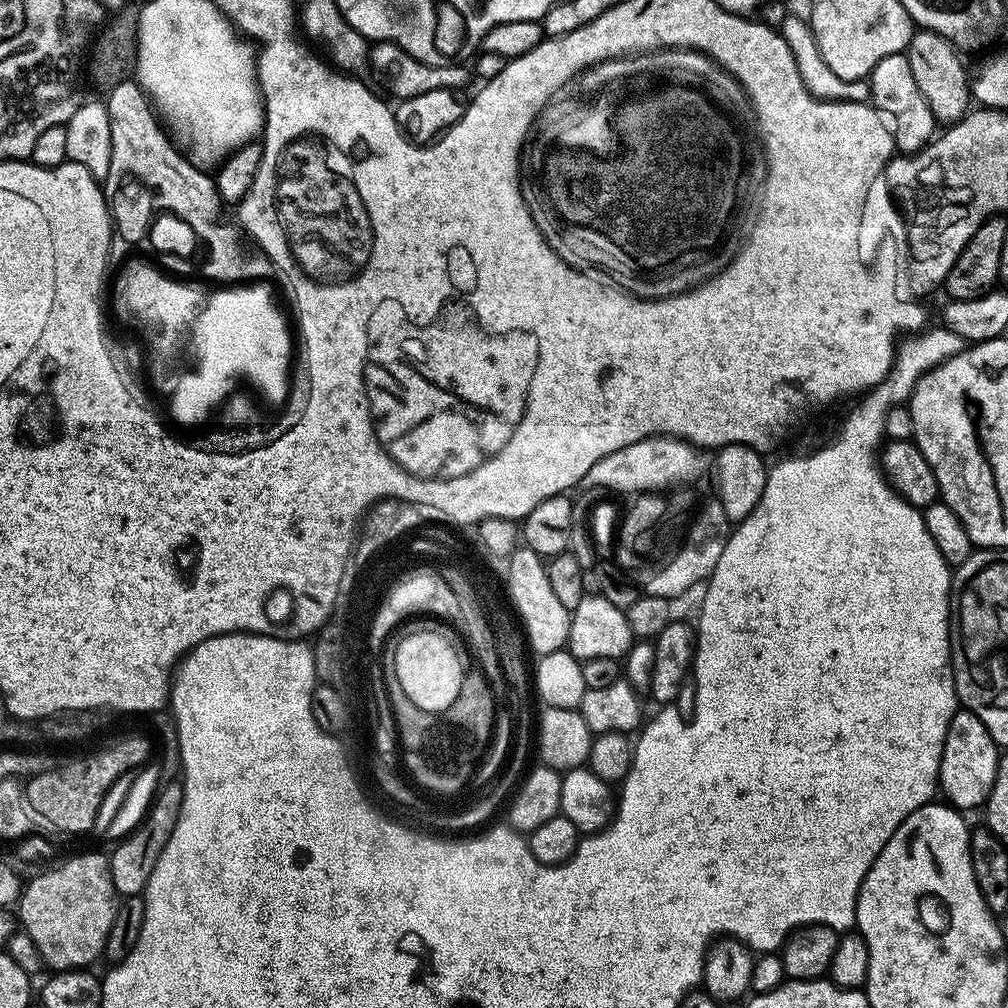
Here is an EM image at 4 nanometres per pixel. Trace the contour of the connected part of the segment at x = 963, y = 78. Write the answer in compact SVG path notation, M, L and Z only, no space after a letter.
M916 30L912 33L906 55L914 74L914 86L922 90L922 98L926 98L926 106L930 106L933 118L944 126L963 120L970 108L970 72L964 69L961 53L954 45L933 32Z

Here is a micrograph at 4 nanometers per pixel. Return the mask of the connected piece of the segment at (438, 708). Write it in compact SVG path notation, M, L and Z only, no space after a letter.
M412 632L404 636L396 644L391 653L394 658L394 670L398 674L398 682L402 690L406 690L406 698L427 712L441 712L458 698L458 690L462 690L462 682L466 675L466 667L460 661L456 648L440 632Z

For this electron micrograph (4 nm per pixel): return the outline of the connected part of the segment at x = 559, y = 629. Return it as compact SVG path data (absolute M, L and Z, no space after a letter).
M520 546L512 553L507 564L508 594L519 623L526 633L527 647L531 651L533 648L537 657L561 651L568 642L572 617L566 610L566 606L558 602L558 597L550 587L545 561L534 550L530 550L527 546Z

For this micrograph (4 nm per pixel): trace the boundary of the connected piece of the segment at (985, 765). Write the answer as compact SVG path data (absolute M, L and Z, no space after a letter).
M957 710L950 722L950 730L946 730L946 742L942 750L938 788L942 796L944 792L943 799L957 810L987 805L1001 755L994 738L990 738L990 730L982 726L979 718L973 712Z

